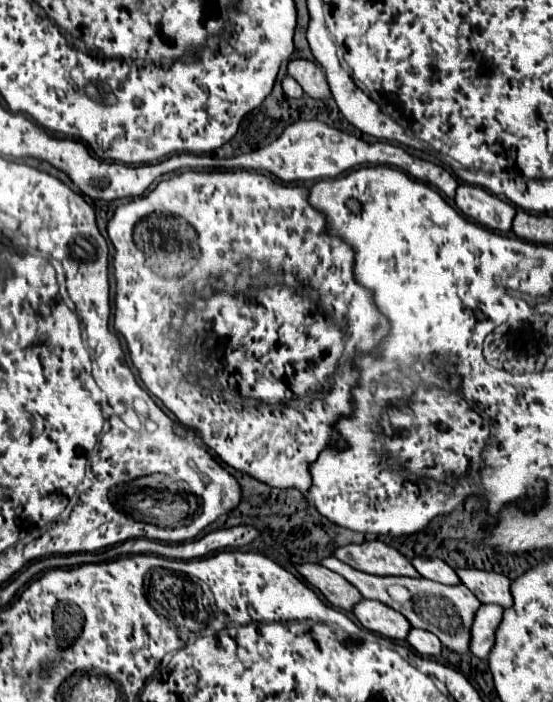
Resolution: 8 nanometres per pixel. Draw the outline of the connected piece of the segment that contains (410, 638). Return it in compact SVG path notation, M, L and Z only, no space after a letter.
M411 629L405 641L409 643L409 647L411 647L415 653L419 653L419 655L423 655L423 657L439 659L439 655L441 655L441 641L439 641L433 633L429 633L429 631Z

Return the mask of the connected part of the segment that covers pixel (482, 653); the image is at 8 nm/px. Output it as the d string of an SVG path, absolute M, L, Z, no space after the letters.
M481 605L473 619L473 631L469 641L471 655L479 659L487 659L493 643L495 643L495 629L499 627L503 617L503 607L497 605Z

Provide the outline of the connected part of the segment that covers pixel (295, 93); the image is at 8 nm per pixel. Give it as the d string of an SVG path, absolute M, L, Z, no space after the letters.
M285 77L285 79L281 81L281 87L283 87L283 91L285 91L287 97L301 97L301 95L303 95L301 85L299 85L293 77Z

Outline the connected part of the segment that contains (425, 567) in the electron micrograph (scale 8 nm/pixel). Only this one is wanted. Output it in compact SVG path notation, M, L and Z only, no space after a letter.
M413 557L411 559L415 571L419 571L421 577L443 583L443 585L457 585L461 583L455 571L441 559L429 559L429 557Z

